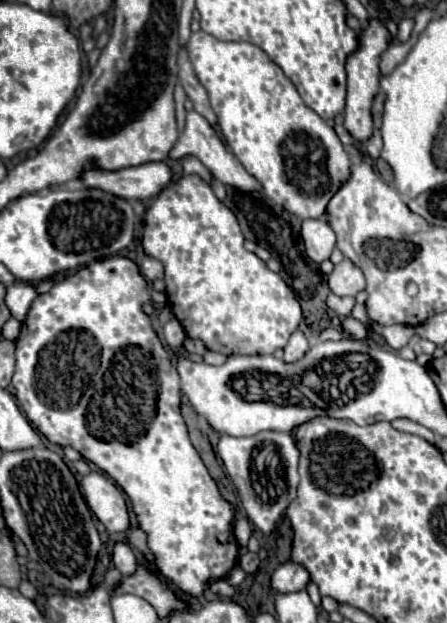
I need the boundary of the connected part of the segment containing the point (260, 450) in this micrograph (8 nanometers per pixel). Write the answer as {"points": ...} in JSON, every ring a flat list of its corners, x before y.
{"points":[[259,432,255,436,233,438,221,436,217,452,223,460,223,466,233,480,239,500,249,516,249,520,265,534,271,536,277,532,277,526,283,518,283,512,289,508,293,498,297,498,299,484,299,448,291,434,281,432]]}

